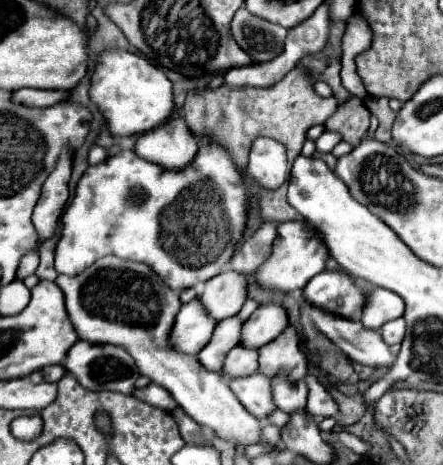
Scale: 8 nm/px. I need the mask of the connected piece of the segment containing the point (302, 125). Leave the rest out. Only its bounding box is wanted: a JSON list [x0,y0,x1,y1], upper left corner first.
[183,69,337,171]

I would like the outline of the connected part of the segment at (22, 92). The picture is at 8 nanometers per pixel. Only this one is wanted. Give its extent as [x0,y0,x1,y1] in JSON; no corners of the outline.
[11,89,69,107]

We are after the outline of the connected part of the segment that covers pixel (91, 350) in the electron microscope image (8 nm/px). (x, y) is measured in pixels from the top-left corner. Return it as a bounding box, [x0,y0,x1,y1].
[63,341,139,393]

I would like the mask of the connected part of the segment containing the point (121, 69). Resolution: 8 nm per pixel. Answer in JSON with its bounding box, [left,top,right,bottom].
[89,47,175,137]

